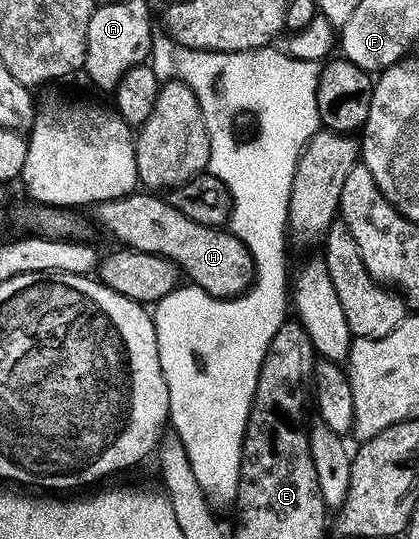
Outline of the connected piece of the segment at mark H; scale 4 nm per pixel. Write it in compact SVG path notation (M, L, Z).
M136 190L118 200L103 201L95 208L97 220L118 240L118 245L164 256L207 294L226 298L241 296L254 278L252 256L244 242L224 227L203 226L187 218L168 199L160 200L157 196L160 195Z

